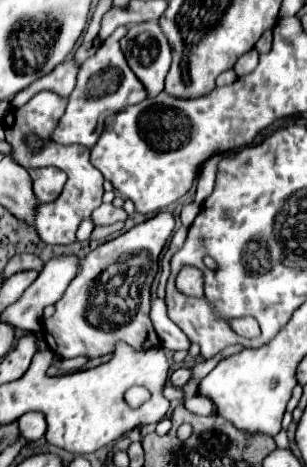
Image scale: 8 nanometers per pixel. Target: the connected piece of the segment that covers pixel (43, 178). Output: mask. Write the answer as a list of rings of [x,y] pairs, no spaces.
[[[52,166],[30,170],[30,176],[34,180],[34,196],[38,198],[38,202],[56,200],[66,184],[66,174]]]

